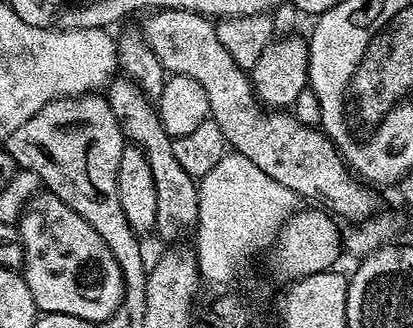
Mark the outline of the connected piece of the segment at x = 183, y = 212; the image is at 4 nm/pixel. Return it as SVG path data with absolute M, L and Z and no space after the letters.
M125 74L109 81L107 99L111 106L111 114L115 114L115 122L119 122L121 133L124 134L126 141L136 144L143 150L147 158L147 166L151 168L151 179L155 182L156 235L161 235L165 240L177 240L184 232L192 233L196 229L199 214L198 181L191 174L187 174L187 170L183 170L179 162L175 162L173 137L161 127L156 107L137 87L135 81Z

